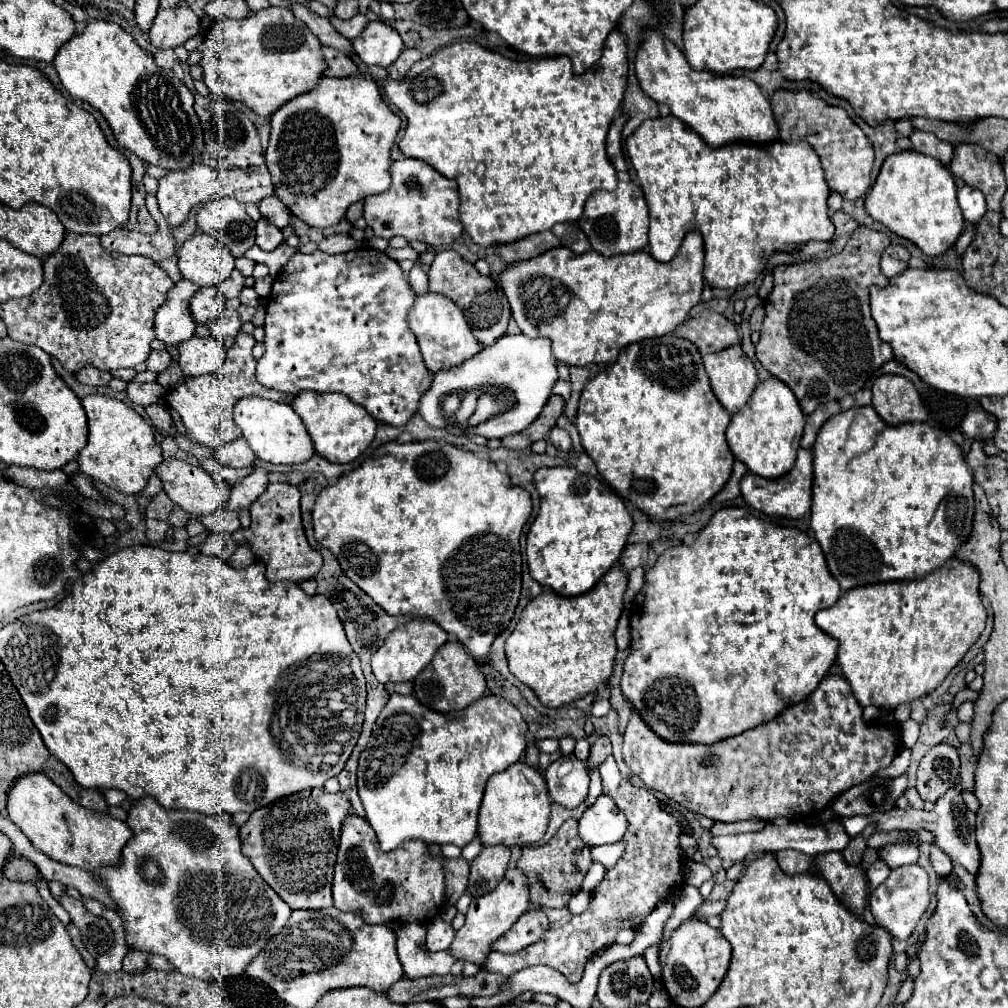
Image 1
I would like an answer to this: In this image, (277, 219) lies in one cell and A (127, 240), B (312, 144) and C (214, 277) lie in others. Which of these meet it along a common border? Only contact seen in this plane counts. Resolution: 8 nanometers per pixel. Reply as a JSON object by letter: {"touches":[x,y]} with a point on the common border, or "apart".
{"A":"apart","B":{"touches":[285,204]},"C":"apart"}

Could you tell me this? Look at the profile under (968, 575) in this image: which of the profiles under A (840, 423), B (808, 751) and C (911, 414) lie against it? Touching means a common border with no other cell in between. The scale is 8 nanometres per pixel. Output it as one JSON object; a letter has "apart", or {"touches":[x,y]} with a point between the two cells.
{"A":{"touches":[899,580]},"B":{"touches":[852,691]},"C":"apart"}

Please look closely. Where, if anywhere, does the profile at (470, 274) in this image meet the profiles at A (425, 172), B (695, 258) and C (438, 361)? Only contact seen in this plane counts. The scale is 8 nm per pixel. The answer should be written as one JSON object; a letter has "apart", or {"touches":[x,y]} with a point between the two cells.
{"A":{"touches":[443,248]},"B":{"touches":[505,297]},"C":{"touches":[461,312]}}

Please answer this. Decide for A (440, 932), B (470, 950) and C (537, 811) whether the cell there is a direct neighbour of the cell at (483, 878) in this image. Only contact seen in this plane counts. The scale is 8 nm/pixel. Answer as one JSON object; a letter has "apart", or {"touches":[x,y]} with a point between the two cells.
{"A":"apart","B":{"touches":[494,888]},"C":{"touches":[497,844]}}

